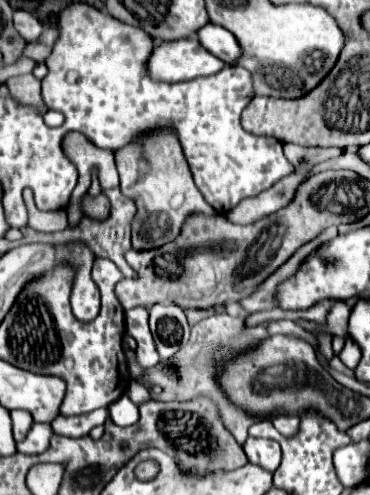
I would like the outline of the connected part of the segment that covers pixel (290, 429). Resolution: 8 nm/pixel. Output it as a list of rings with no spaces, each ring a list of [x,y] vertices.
[[[278,416],[272,420],[274,428],[284,434],[284,436],[294,436],[300,428],[300,418],[298,416]]]

